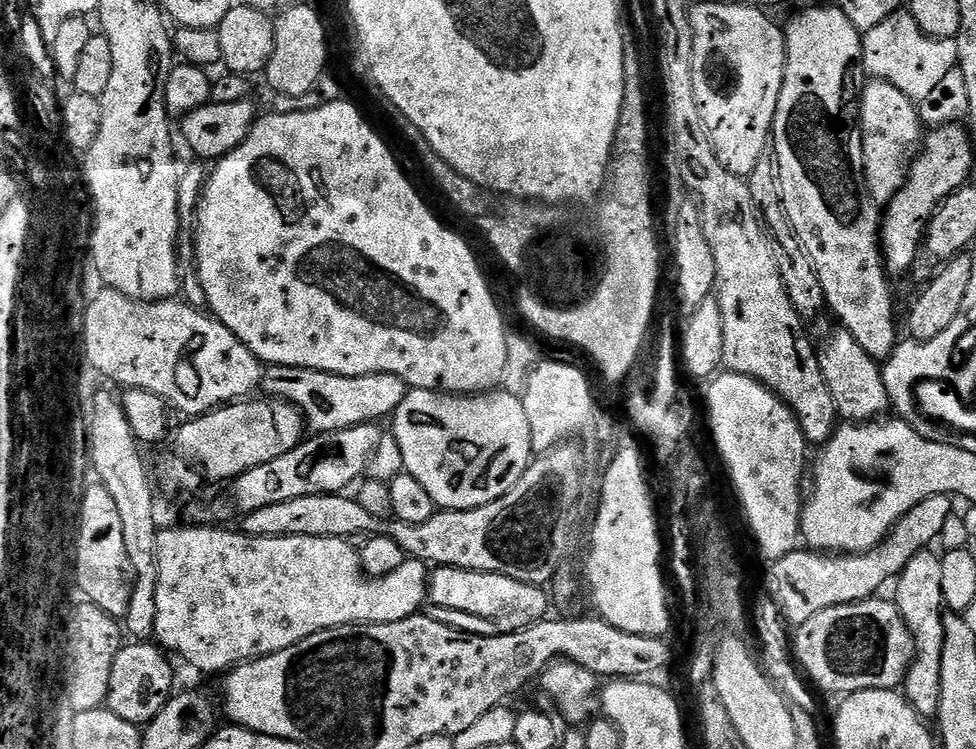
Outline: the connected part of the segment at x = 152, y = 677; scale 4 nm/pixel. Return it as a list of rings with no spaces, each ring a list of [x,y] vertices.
[[[128,642],[121,646],[118,658],[114,658],[114,670],[110,670],[110,690],[106,707],[118,714],[118,718],[126,718],[126,722],[131,724],[151,724],[162,706],[166,706],[166,702],[174,695],[172,664],[167,658],[169,659],[152,642]]]

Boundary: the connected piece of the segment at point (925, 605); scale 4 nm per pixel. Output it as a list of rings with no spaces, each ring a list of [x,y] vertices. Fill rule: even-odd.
[[[925,550],[914,554],[910,562],[906,562],[904,569],[894,581],[896,609],[902,614],[904,624],[912,635],[914,659],[908,668],[908,673],[902,685],[902,695],[911,708],[920,716],[932,718],[939,710],[939,695],[942,694],[942,638],[944,637],[944,599],[942,598],[942,562],[940,556],[932,550]]]

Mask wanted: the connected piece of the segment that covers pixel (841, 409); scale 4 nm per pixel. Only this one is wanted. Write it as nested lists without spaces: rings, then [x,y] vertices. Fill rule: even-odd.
[[[833,326],[816,344],[818,366],[822,366],[822,378],[830,386],[830,398],[834,398],[839,419],[844,422],[867,422],[889,411],[890,401],[881,365],[850,334],[850,330]]]

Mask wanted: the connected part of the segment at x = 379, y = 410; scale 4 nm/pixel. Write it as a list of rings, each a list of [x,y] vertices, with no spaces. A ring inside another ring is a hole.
[[[269,367],[262,376],[262,388],[269,397],[287,400],[299,408],[305,425],[313,433],[346,430],[359,424],[371,424],[391,417],[402,406],[402,398],[410,391],[402,378],[394,374],[339,376],[309,368]]]

